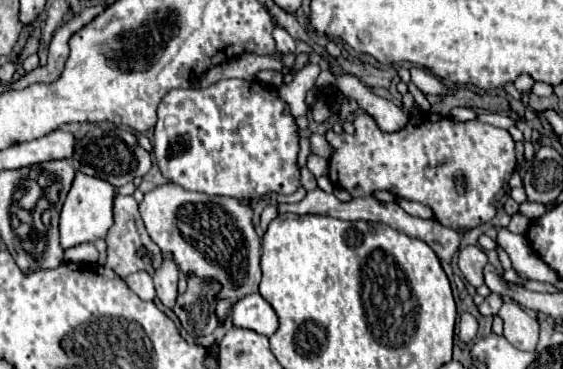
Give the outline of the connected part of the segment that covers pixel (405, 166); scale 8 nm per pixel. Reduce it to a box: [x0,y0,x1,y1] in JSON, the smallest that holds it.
[325,113,515,233]

